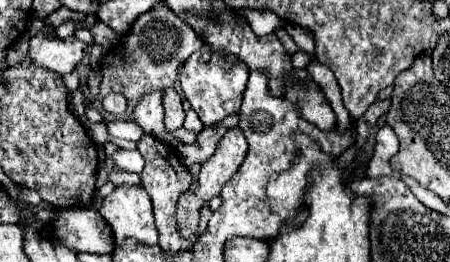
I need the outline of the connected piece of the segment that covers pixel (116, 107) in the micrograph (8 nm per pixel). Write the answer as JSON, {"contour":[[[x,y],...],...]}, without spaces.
{"contour":[[[109,93],[109,95],[103,99],[103,107],[105,107],[107,113],[121,115],[121,113],[125,113],[125,109],[127,109],[127,101],[125,101],[125,97],[119,95],[119,93]]]}

